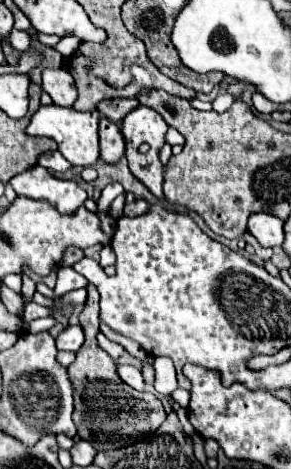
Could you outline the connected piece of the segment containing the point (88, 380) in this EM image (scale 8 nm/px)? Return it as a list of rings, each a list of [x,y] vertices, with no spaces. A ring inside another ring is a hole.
[[[93,284],[87,286],[87,292],[89,296],[79,316],[81,326],[85,330],[85,344],[79,348],[75,362],[67,368],[75,398],[73,422],[77,426],[77,436],[81,440],[91,442],[95,450],[113,450],[145,440],[161,426],[167,412],[155,394],[137,392],[131,386],[127,386],[119,378],[111,356],[97,346],[95,336],[99,332],[99,292]]]

